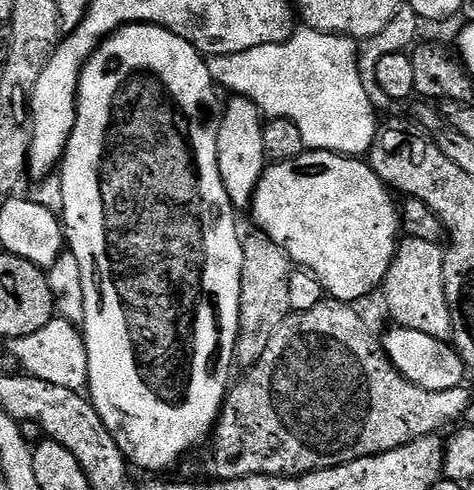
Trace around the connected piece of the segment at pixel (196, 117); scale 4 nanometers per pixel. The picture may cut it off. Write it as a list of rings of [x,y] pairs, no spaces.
[[[126,24],[126,25],[124,25],[124,27],[123,27],[123,28],[120,28],[120,29],[119,29],[119,30],[118,30],[118,31],[116,31],[116,32],[114,32],[114,33],[112,33],[112,35],[111,35],[111,36],[109,36],[109,37],[108,37],[108,39],[107,39],[107,40],[105,40],[105,41],[104,41],[104,43],[103,43],[103,44],[101,44],[101,45],[100,45],[100,47],[99,47],[99,48],[97,48],[97,49],[96,49],[96,51],[95,51],[95,52],[93,52],[93,54],[92,54],[92,56],[91,56],[91,58],[90,58],[90,59],[88,59],[88,62],[87,62],[87,64],[85,64],[85,66],[84,66],[84,71],[83,71],[83,72],[81,72],[81,74],[80,74],[80,95],[79,95],[79,96],[77,96],[77,98],[76,98],[76,125],[75,125],[75,126],[74,126],[74,130],[73,130],[73,131],[72,131],[72,133],[71,133],[71,134],[70,134],[70,138],[69,138],[69,139],[68,139],[68,147],[67,147],[67,148],[65,148],[65,150],[64,150],[64,158],[63,158],[63,161],[62,161],[62,163],[61,163],[61,164],[60,164],[60,165],[59,165],[59,168],[58,168],[58,176],[59,176],[59,172],[60,172],[60,200],[61,200],[61,202],[62,202],[62,203],[64,203],[64,212],[63,212],[63,211],[62,211],[62,227],[63,227],[63,230],[64,230],[64,239],[65,239],[65,241],[66,241],[66,244],[67,244],[67,247],[68,247],[68,248],[69,248],[69,249],[70,249],[70,254],[71,254],[71,255],[72,255],[72,257],[73,257],[73,258],[74,258],[74,259],[76,259],[76,260],[77,260],[77,262],[78,262],[78,266],[80,266],[80,267],[81,267],[81,272],[82,272],[82,287],[83,287],[83,289],[84,289],[84,290],[85,290],[85,318],[84,318],[84,320],[83,320],[83,323],[82,323],[82,333],[83,333],[83,337],[84,337],[84,342],[85,342],[85,350],[87,350],[87,351],[88,351],[88,382],[87,382],[87,387],[86,387],[86,395],[87,395],[87,397],[88,397],[88,399],[89,399],[89,400],[91,400],[91,401],[92,401],[92,405],[93,405],[93,406],[94,406],[94,410],[98,410],[98,414],[99,414],[99,415],[100,415],[100,417],[101,417],[101,418],[102,418],[102,422],[103,422],[103,423],[104,423],[104,425],[105,425],[105,426],[106,426],[106,430],[110,430],[110,434],[111,434],[111,435],[112,435],[112,437],[113,437],[113,438],[114,438],[114,442],[118,442],[118,446],[119,446],[119,447],[120,447],[120,449],[121,449],[121,450],[122,450],[122,454],[123,454],[123,455],[124,455],[124,456],[125,456],[125,457],[126,457],[126,459],[127,459],[127,460],[128,460],[128,462],[129,462],[129,465],[132,465],[132,466],[135,466],[135,467],[136,467],[136,464],[137,464],[137,466],[138,466],[138,467],[140,467],[140,468],[145,468],[145,470],[146,470],[146,471],[148,471],[148,474],[164,474],[164,471],[166,471],[166,470],[167,470],[167,468],[172,468],[172,467],[174,467],[174,466],[175,466],[175,464],[176,464],[176,463],[178,463],[178,462],[179,462],[179,460],[180,460],[180,459],[182,459],[182,458],[183,458],[183,456],[184,456],[184,455],[186,455],[186,454],[187,454],[187,452],[188,452],[188,451],[190,451],[190,450],[191,450],[191,448],[196,448],[196,447],[198,447],[198,446],[199,446],[199,444],[200,444],[200,443],[202,443],[202,442],[203,442],[203,440],[204,440],[204,443],[205,443],[205,441],[207,441],[207,440],[208,440],[208,439],[209,439],[209,436],[210,436],[210,433],[211,433],[211,431],[212,431],[212,429],[213,429],[213,428],[215,428],[215,427],[217,427],[217,424],[218,424],[218,421],[219,421],[219,420],[216,420],[216,419],[218,419],[218,418],[219,418],[219,416],[220,416],[220,407],[222,407],[222,406],[223,406],[223,404],[224,404],[224,395],[226,395],[226,394],[227,394],[227,392],[228,392],[228,395],[229,395],[229,392],[230,392],[230,384],[229,384],[229,388],[228,388],[228,371],[230,371],[230,370],[231,370],[231,368],[234,368],[234,361],[235,361],[235,359],[236,359],[236,339],[237,339],[237,338],[238,338],[238,334],[239,334],[239,333],[240,333],[240,287],[241,287],[241,286],[242,286],[242,254],[243,254],[243,253],[244,253],[244,245],[243,245],[243,243],[242,243],[242,232],[239,232],[239,230],[238,230],[238,229],[236,229],[236,216],[238,216],[238,212],[237,212],[237,209],[235,209],[235,208],[233,208],[233,207],[232,207],[232,199],[231,199],[231,198],[229,198],[229,197],[228,197],[228,195],[227,195],[227,194],[226,194],[226,186],[225,186],[225,185],[224,185],[224,183],[223,183],[223,182],[222,182],[222,174],[221,174],[221,173],[220,173],[220,171],[219,171],[219,170],[218,170],[218,146],[217,146],[217,145],[216,145],[216,130],[217,130],[217,127],[218,127],[218,109],[219,109],[219,108],[220,108],[220,107],[221,107],[221,104],[220,104],[220,96],[219,96],[219,94],[220,94],[220,95],[221,95],[221,93],[220,93],[220,92],[219,92],[219,91],[218,91],[218,85],[217,85],[217,83],[216,83],[216,81],[215,81],[215,80],[213,80],[213,78],[212,78],[212,75],[211,75],[211,74],[210,74],[210,70],[209,70],[209,69],[208,69],[208,61],[207,61],[207,59],[205,59],[205,57],[204,57],[204,56],[203,56],[203,55],[202,55],[202,54],[201,54],[201,52],[199,52],[199,51],[198,51],[198,49],[196,49],[196,47],[194,47],[194,46],[193,46],[193,44],[191,44],[191,43],[190,43],[190,42],[186,42],[186,41],[185,41],[185,40],[184,40],[184,39],[183,39],[183,38],[181,38],[181,37],[180,37],[180,36],[175,36],[175,34],[173,34],[173,32],[168,32],[168,31],[166,31],[166,29],[165,29],[165,28],[160,28],[160,27],[158,27],[158,25],[157,25],[157,24]]]

